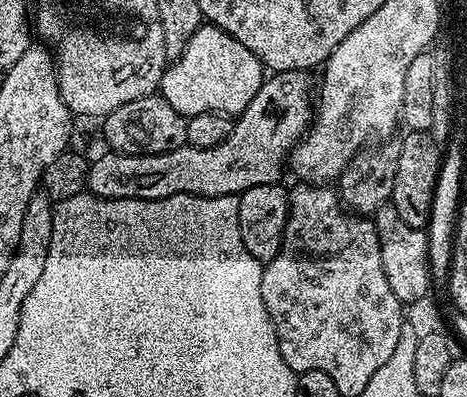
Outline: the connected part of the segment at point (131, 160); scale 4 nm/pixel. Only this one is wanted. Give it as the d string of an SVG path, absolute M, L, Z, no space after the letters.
M296 69L295 71L283 71L282 73L273 73L266 76L261 82L259 91L255 91L255 99L251 99L251 103L247 103L247 107L239 114L233 122L233 130L231 135L227 135L227 139L223 139L223 143L219 143L215 147L195 147L188 143L180 145L175 151L163 151L155 155L131 155L130 153L114 153L105 151L102 157L92 158L89 167L89 183L88 192L95 194L97 197L106 197L107 199L143 199L144 201L154 201L155 199L167 199L171 195L179 195L180 193L189 193L192 197L232 197L239 195L243 191L247 191L251 187L259 187L260 185L275 185L282 180L281 169L286 168L287 158L302 137L305 136L306 129L309 128L315 112L314 102L311 100L311 89L309 93L309 77L310 74L304 69Z

